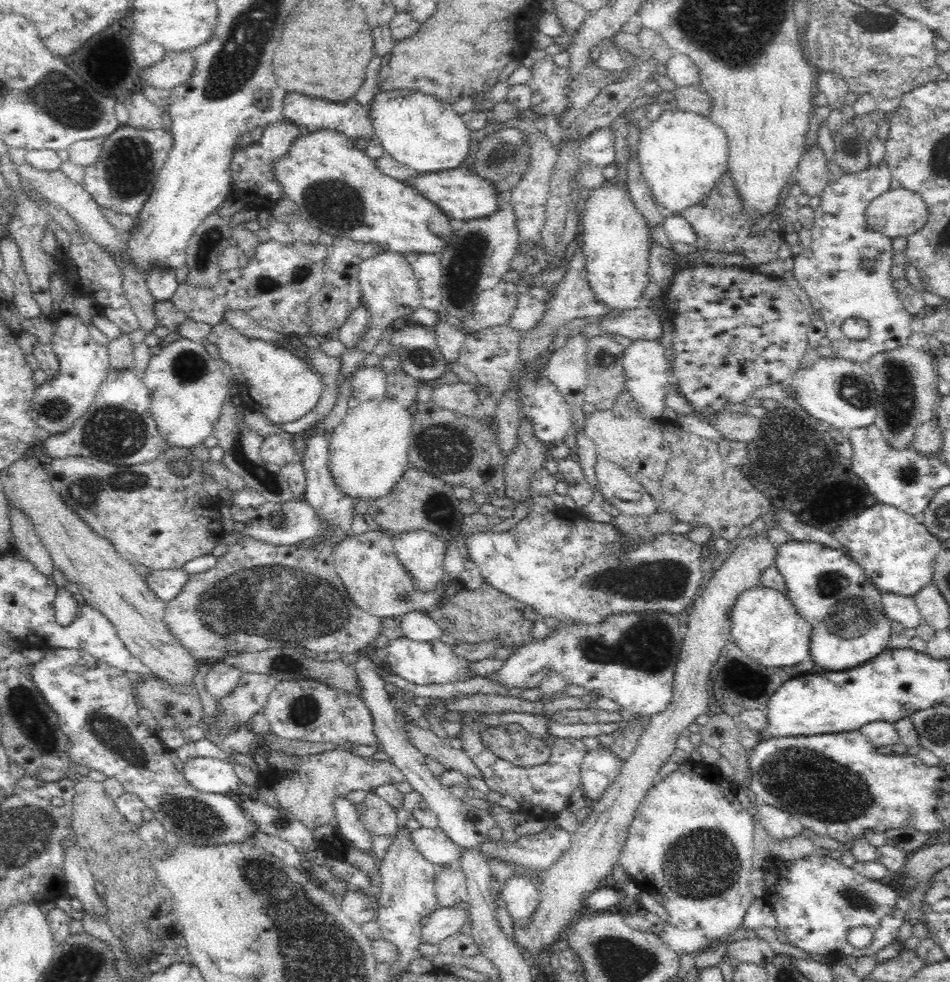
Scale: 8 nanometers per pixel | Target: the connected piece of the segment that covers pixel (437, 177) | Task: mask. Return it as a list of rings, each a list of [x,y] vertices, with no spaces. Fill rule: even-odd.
[[[462,166],[443,172],[422,173],[405,184],[436,204],[450,219],[475,220],[479,217],[493,216],[499,210],[499,194],[494,184]]]

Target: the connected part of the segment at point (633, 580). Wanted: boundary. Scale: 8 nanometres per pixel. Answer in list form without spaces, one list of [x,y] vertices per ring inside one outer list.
[[[533,496],[531,510],[525,518],[521,519],[513,528],[504,532],[492,532],[483,529],[478,531],[474,529],[468,533],[464,542],[467,546],[469,559],[478,565],[480,572],[484,577],[487,586],[492,586],[500,592],[514,597],[518,602],[525,606],[532,606],[539,615],[539,618],[554,618],[558,623],[564,624],[582,624],[596,625],[601,624],[608,616],[622,615],[623,613],[634,613],[642,615],[652,612],[666,612],[670,614],[682,614],[682,610],[686,610],[686,614],[690,605],[696,600],[698,593],[703,588],[706,580],[704,571],[700,570],[700,560],[705,555],[710,556],[712,552],[709,545],[697,544],[690,541],[686,534],[675,534],[671,532],[657,533],[651,539],[642,539],[642,537],[630,537],[622,531],[618,531],[612,523],[600,523],[585,518],[583,514],[572,504],[565,507],[558,507],[550,497]]]

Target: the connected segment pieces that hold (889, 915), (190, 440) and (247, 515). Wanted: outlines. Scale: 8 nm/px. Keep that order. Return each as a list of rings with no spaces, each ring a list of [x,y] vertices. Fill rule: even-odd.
[[[814,854],[804,856],[798,860],[784,861],[784,869],[778,870],[776,875],[769,875],[764,865],[761,870],[764,872],[766,891],[770,890],[772,896],[768,902],[775,910],[778,928],[784,932],[788,942],[792,946],[802,948],[806,952],[823,955],[827,957],[833,965],[846,960],[850,955],[858,958],[860,956],[873,956],[878,951],[892,944],[896,939],[898,931],[905,921],[905,914],[898,909],[897,898],[900,897],[890,885],[884,885],[880,881],[867,879],[858,874],[853,867],[847,867],[840,862],[840,859],[832,858],[829,855]],[[857,926],[870,926],[874,928],[872,934],[872,946],[866,948],[854,948],[848,942],[848,934],[852,928]]]
[[[181,337],[170,343],[153,355],[146,370],[140,374],[140,379],[150,391],[151,411],[158,433],[169,445],[192,450],[202,444],[205,438],[212,436],[222,404],[226,396],[230,396],[230,382],[220,370],[218,359],[212,358],[206,351],[203,341]]]
[[[298,498],[279,506],[277,503],[267,501],[256,509],[244,509],[234,504],[221,505],[219,511],[221,512],[221,523],[225,533],[241,532],[241,534],[254,540],[261,540],[266,544],[276,546],[299,544],[304,540],[308,540],[308,538],[315,539],[322,535],[326,529],[331,529],[329,524],[316,514],[315,508]]]

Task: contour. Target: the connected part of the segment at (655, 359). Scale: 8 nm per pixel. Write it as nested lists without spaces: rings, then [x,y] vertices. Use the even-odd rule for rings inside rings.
[[[634,340],[625,349],[622,356],[626,391],[631,400],[637,404],[637,413],[646,420],[658,421],[666,406],[666,393],[670,388],[669,361],[665,355],[666,348],[654,340]]]

